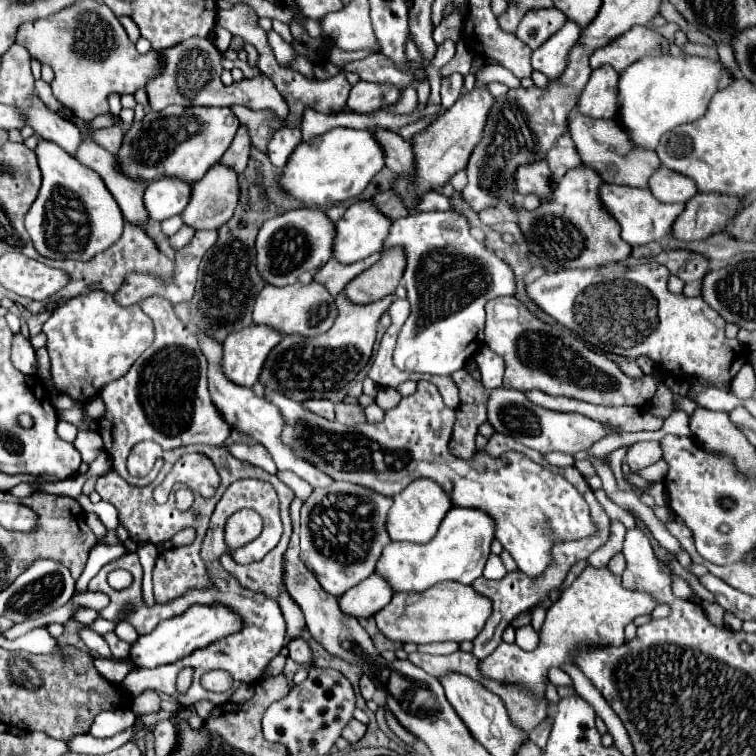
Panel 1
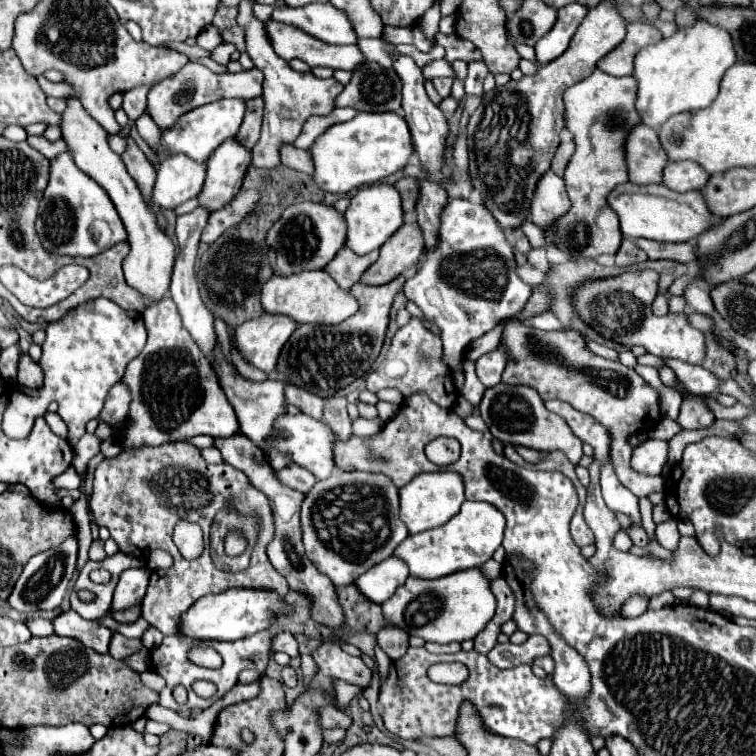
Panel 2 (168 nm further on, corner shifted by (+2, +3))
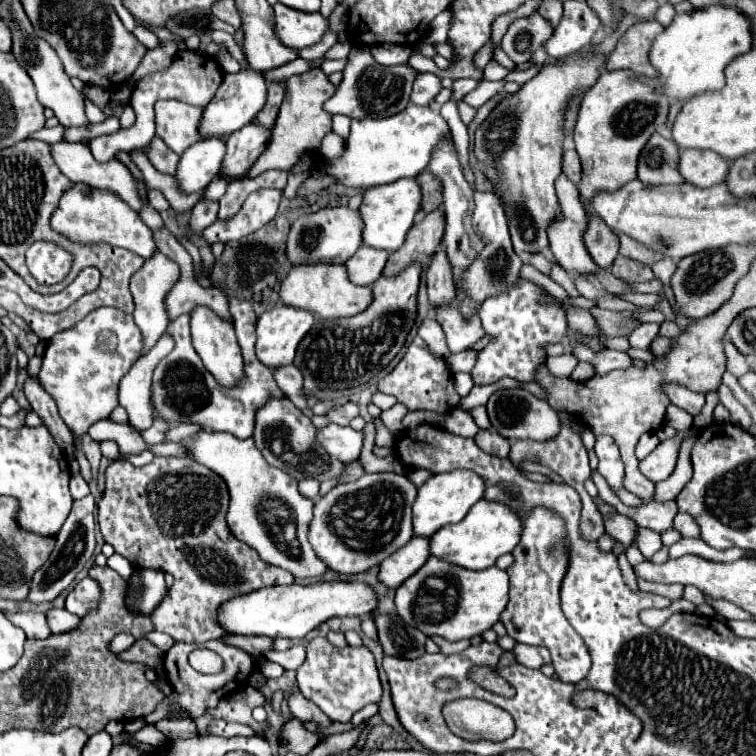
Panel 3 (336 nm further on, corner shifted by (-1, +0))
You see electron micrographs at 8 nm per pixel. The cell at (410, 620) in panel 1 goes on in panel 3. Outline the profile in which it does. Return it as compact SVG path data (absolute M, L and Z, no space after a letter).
M430 556L428 562L396 590L396 610L404 622L416 626L426 636L440 634L454 642L490 630L508 604L508 588L508 574L496 566L468 570Z

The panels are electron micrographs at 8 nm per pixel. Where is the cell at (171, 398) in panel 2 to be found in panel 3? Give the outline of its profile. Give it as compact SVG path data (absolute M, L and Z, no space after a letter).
M228 298L228 308L232 314L232 324L236 328L238 344L242 348L244 356L244 382L226 388L216 382L216 378L204 368L202 360L194 352L192 340L190 340L190 318L180 316L174 322L168 324L168 332L174 336L176 348L164 358L152 376L152 404L156 410L160 410L162 418L168 418L168 422L196 422L204 430L214 432L230 432L236 438L248 438L254 432L256 412L272 398L286 398L284 392L276 386L272 378L272 370L266 368L254 354L254 342L256 342L256 312L250 302L240 298Z

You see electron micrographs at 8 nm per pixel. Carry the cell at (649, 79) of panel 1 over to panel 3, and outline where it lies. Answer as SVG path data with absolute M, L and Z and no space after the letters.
M706 6L694 12L686 12L686 14L676 14L672 24L654 38L652 50L650 50L650 62L652 66L660 72L660 80L662 80L662 94L668 94L670 100L688 100L696 94L708 92L708 90L720 90L724 86L724 68L730 64L732 58L748 52L752 48L752 28L750 28L750 20L728 6Z

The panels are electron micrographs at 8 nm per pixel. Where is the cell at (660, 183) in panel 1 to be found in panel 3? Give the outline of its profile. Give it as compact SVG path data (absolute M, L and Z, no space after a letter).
M686 148L680 152L680 174L686 182L706 188L726 180L730 168L728 158L720 158L712 150L696 150Z

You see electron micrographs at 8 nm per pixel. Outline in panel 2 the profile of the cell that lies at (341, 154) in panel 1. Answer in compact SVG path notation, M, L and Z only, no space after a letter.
M359 113L347 123L329 127L311 145L313 155L313 181L327 193L349 193L363 185L371 185L403 169L413 153L409 127L397 113Z

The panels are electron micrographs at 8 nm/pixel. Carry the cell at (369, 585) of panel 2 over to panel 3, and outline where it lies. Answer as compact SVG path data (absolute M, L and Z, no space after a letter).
M414 536L408 546L402 546L392 554L392 558L386 558L380 564L378 578L388 588L398 588L406 578L410 578L418 568L424 566L424 562L430 556L430 538Z

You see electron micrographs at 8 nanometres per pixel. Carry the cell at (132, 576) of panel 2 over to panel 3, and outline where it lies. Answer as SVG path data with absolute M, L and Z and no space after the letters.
M114 554L114 556L110 556L108 558L108 566L112 568L112 570L116 570L124 580L128 580L130 576L132 576L132 572L134 572L134 568L132 568L132 564L124 558L124 556L120 556L120 554Z

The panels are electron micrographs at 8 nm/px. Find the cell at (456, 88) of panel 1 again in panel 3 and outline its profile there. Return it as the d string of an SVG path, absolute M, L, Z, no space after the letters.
M418 74L414 82L414 92L412 92L412 102L418 106L426 106L434 100L434 96L442 90L440 78L434 74Z

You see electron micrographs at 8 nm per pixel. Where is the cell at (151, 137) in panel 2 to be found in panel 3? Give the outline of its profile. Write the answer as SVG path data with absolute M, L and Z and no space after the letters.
M158 136L152 138L150 146L148 146L148 160L152 162L152 166L162 172L162 174L176 174L176 166L178 166L178 160L180 156L174 154Z

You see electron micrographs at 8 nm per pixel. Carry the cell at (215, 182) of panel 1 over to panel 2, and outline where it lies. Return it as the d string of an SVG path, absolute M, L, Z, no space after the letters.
M235 139L223 143L213 151L207 161L207 177L201 193L197 195L199 207L205 207L209 213L229 205L243 185L245 171L251 163L251 153L243 149Z

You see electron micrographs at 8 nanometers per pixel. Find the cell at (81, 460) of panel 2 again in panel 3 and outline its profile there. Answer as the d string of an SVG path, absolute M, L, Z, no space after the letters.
M182 422L171 428L166 433L166 438L171 442L183 442L187 440L192 434L200 431L202 428L197 424Z

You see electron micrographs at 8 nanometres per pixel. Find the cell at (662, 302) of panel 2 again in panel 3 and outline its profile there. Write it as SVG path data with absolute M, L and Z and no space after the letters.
M640 324L640 326L636 326L634 330L632 330L632 334L630 334L630 338L628 338L628 342L630 342L630 346L632 348L642 348L642 350L646 350L648 346L650 346L650 342L654 340L654 336L658 334L658 324Z

